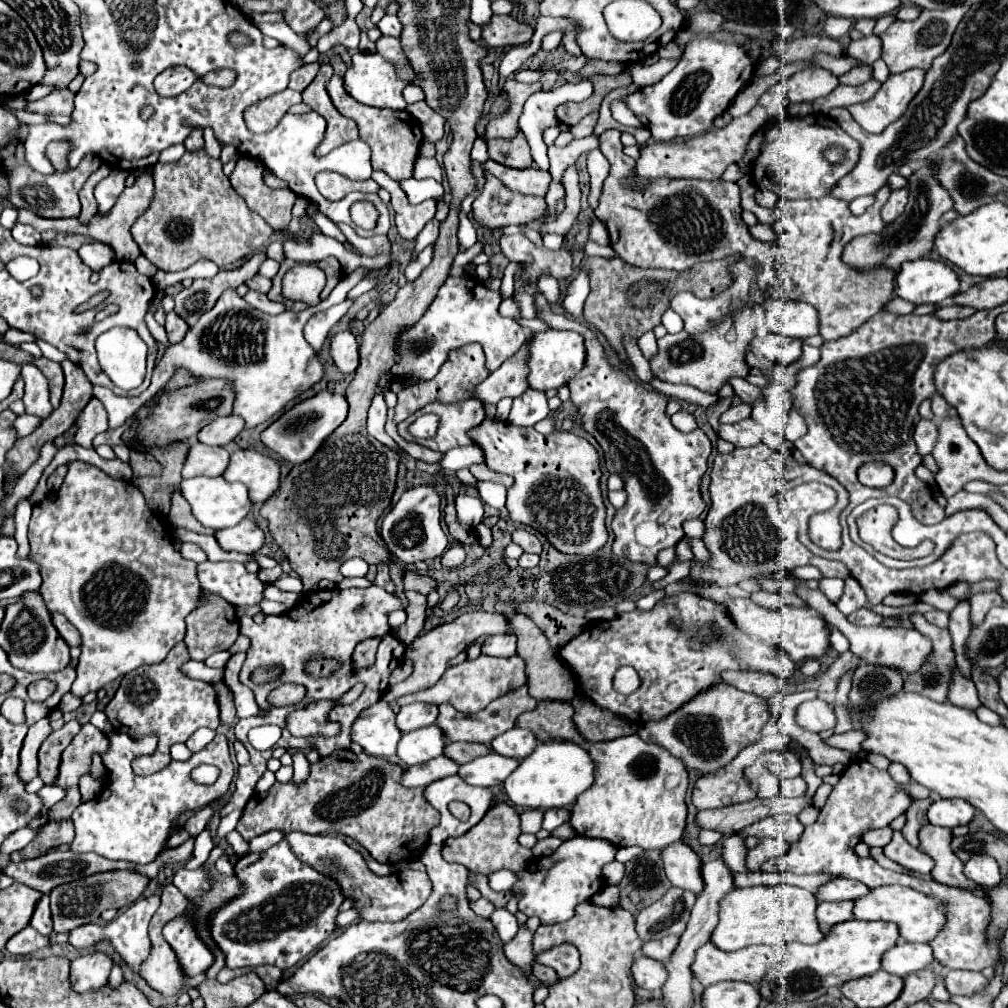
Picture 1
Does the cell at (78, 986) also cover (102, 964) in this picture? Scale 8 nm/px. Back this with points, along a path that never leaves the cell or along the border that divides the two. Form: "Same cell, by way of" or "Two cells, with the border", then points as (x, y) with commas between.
Same cell, by way of (87, 972)

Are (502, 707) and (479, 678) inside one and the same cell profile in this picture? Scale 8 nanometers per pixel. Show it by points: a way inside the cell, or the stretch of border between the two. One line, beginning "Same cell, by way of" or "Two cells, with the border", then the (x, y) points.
Two cells, with the border (448, 703), (451, 703), (459, 712), (473, 715), (486, 708), (493, 700), (504, 696), (508, 691), (512, 691), (513, 688), (521, 687), (527, 683)

